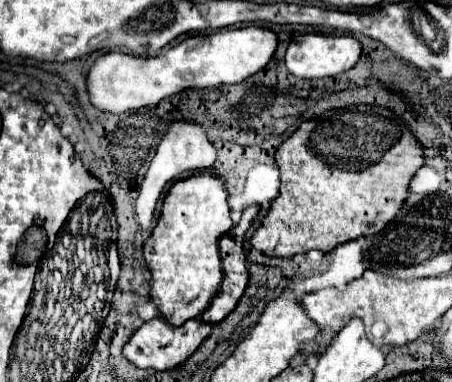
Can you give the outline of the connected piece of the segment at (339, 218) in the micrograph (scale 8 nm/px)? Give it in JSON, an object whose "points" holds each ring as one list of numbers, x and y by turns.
{"points":[[359,105,351,109,333,109,321,117,305,121,279,145,275,159,281,171,281,193,277,201,273,201,261,227,251,237,251,245,271,257,289,257,309,249,327,253,351,239,379,233,407,199,413,175,425,165,425,147,391,109]]}

